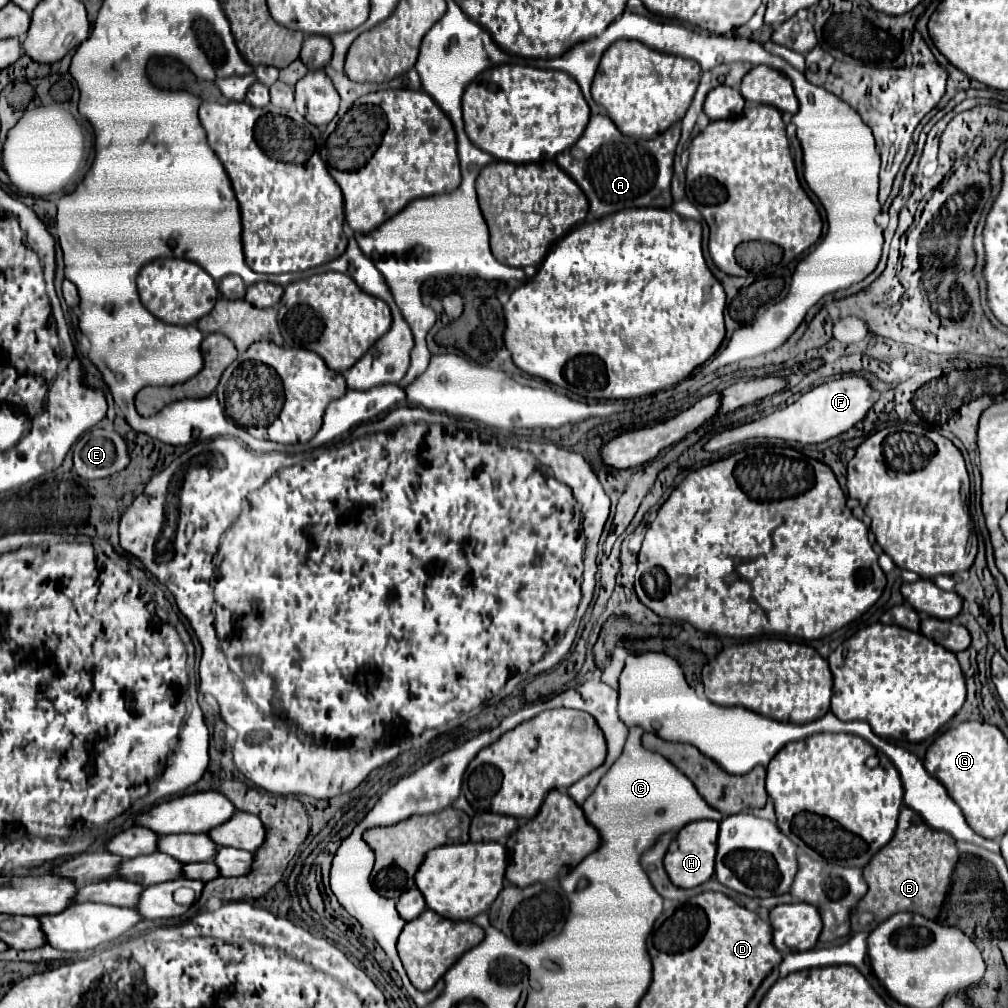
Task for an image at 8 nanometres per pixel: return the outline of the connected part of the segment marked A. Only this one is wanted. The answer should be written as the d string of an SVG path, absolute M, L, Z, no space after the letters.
M592 115L590 123L586 125L586 131L582 133L582 139L578 139L578 143L570 147L570 151L562 151L556 163L586 193L590 201L590 219L600 219L602 215L610 215L626 207L672 207L670 179L672 179L672 161L678 139L680 139L680 127L668 127L662 135L650 141L632 139L622 135L608 115Z

